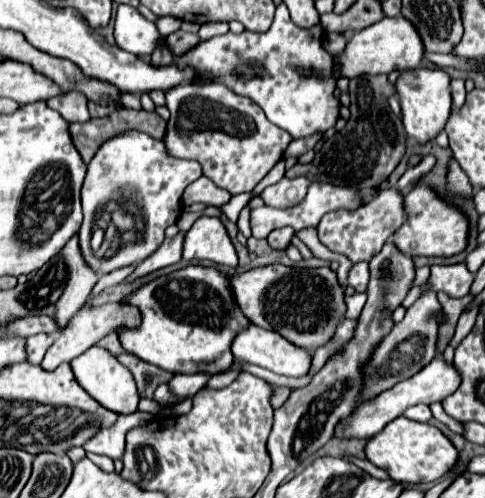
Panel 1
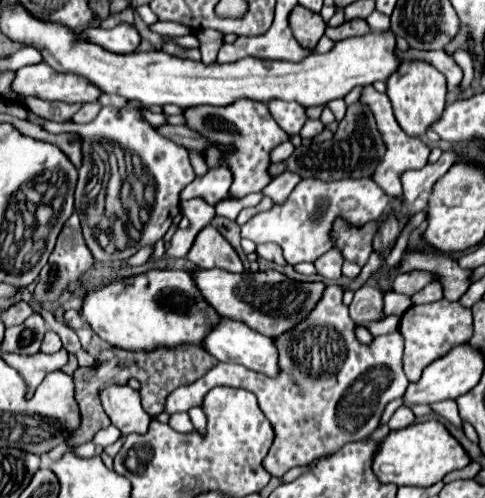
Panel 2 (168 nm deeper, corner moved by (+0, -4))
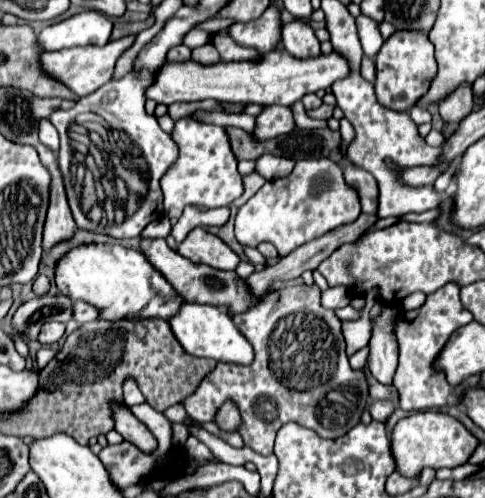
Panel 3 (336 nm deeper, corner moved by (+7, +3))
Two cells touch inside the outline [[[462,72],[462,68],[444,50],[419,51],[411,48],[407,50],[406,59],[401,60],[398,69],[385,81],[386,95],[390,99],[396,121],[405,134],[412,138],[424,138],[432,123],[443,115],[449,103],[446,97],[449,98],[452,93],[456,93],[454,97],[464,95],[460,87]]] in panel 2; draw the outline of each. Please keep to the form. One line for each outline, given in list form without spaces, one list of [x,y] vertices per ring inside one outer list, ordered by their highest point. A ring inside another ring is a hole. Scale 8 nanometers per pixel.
[[[409,48],[406,54],[406,61],[423,60],[432,63],[433,67],[438,69],[447,79],[447,92],[454,97],[462,97],[464,91],[460,87],[463,78],[463,70],[456,61],[444,52],[444,50],[419,51]]]
[[[401,60],[396,71],[385,81],[386,95],[390,99],[397,123],[412,138],[424,138],[432,123],[440,119],[449,103],[447,79],[432,63],[423,60]]]

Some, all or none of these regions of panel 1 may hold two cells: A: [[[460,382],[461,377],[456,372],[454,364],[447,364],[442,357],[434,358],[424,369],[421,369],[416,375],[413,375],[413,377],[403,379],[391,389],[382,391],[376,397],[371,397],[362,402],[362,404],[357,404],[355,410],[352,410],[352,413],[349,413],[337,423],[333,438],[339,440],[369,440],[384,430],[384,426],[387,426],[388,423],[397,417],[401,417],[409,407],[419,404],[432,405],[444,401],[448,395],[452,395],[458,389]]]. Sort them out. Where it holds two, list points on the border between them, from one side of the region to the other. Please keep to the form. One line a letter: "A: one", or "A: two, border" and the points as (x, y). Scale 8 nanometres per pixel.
A: one

